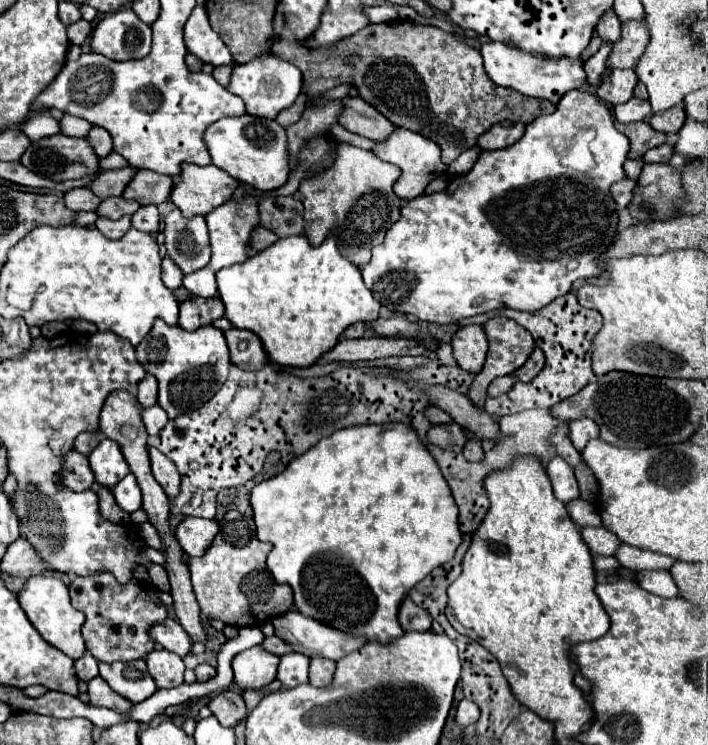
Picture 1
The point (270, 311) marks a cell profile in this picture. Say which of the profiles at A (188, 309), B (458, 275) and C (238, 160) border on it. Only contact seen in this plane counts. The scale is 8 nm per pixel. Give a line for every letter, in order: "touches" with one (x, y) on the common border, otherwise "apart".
A: touches (222, 303)
B: touches (369, 289)
C: apart

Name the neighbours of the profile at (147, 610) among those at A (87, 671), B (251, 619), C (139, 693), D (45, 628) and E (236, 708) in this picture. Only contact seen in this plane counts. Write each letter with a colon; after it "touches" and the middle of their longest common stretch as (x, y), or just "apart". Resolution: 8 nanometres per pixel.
A: touches (92, 655)
B: apart
C: touches (121, 661)
D: touches (81, 612)
E: apart

